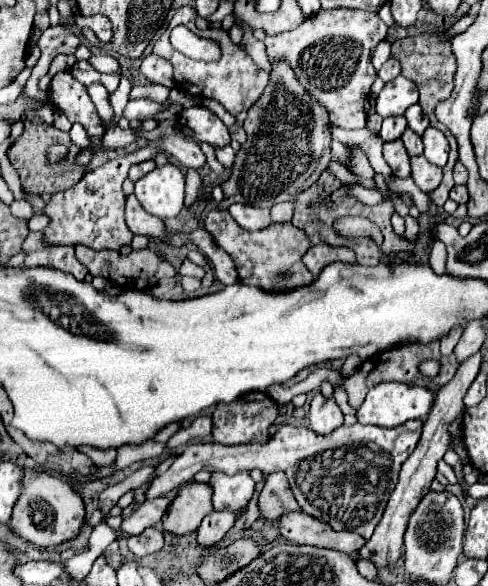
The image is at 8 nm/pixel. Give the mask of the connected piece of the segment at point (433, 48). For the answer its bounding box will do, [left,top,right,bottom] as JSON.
[392,28,457,130]

